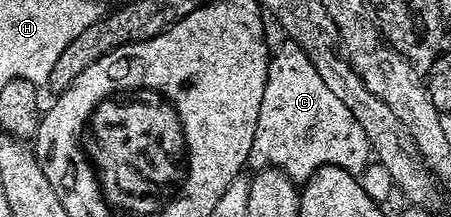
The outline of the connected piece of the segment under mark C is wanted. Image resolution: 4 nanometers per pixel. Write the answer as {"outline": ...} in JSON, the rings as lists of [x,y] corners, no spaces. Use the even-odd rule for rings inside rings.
{"outline":[[[290,40],[283,43],[270,58],[267,86],[246,161],[248,168],[254,172],[279,169],[301,183],[324,165],[339,166],[354,175],[363,173],[372,158],[363,127],[328,89],[300,45]]]}

